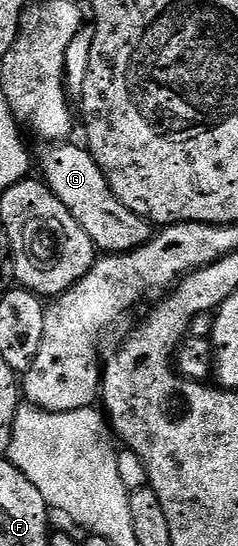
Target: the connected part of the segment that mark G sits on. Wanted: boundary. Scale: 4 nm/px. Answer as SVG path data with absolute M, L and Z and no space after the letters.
M55 143L43 153L42 180L69 207L69 215L85 227L85 235L93 239L96 250L104 254L128 253L137 247L141 247L153 236L152 222L139 213L129 211L121 199L109 187L107 176L101 171L101 167L95 162L91 150L82 144Z

